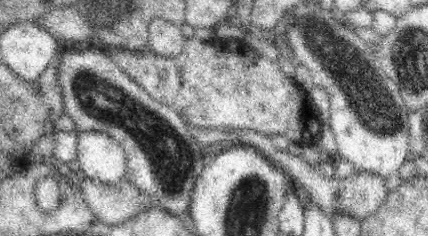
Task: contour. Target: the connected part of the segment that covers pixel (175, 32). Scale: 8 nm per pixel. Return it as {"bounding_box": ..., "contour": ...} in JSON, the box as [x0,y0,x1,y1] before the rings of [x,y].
{"bounding_box":[147,19,186,58],"contour":[[[161,19],[153,20],[149,27],[147,49],[163,58],[173,58],[181,53],[186,39],[181,27]]]}

